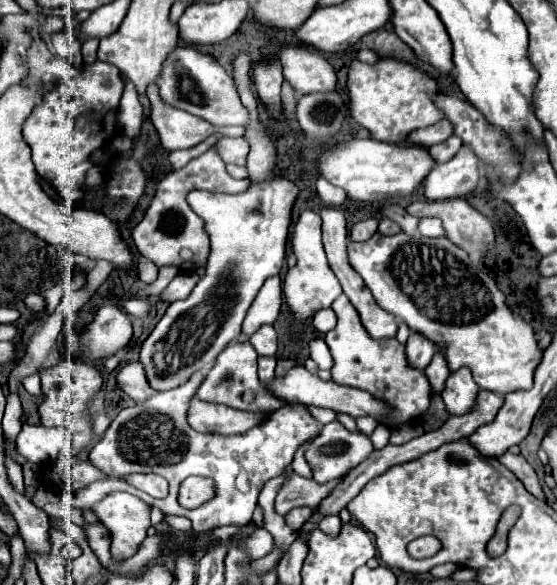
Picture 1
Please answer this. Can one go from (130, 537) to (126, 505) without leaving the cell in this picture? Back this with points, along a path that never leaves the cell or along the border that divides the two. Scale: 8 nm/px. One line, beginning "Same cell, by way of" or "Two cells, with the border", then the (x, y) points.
Same cell, by way of (119, 517)

